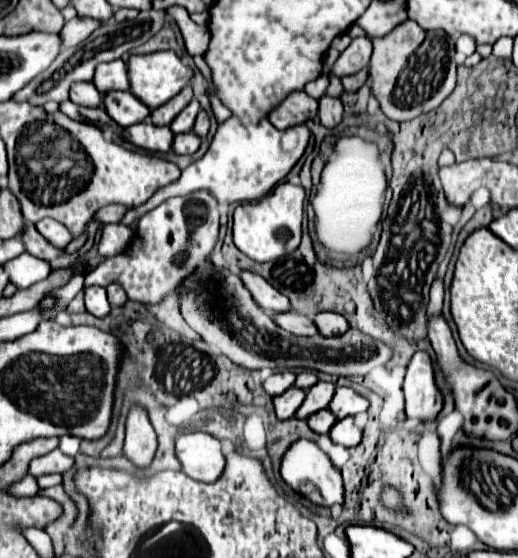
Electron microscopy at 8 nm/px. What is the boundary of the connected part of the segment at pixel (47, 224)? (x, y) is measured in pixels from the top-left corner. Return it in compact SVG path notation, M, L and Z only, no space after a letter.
M41 219L35 227L37 227L37 231L39 231L47 241L51 241L53 245L67 247L67 245L73 241L71 231L69 231L63 223L59 223L59 221L55 221L55 219Z

